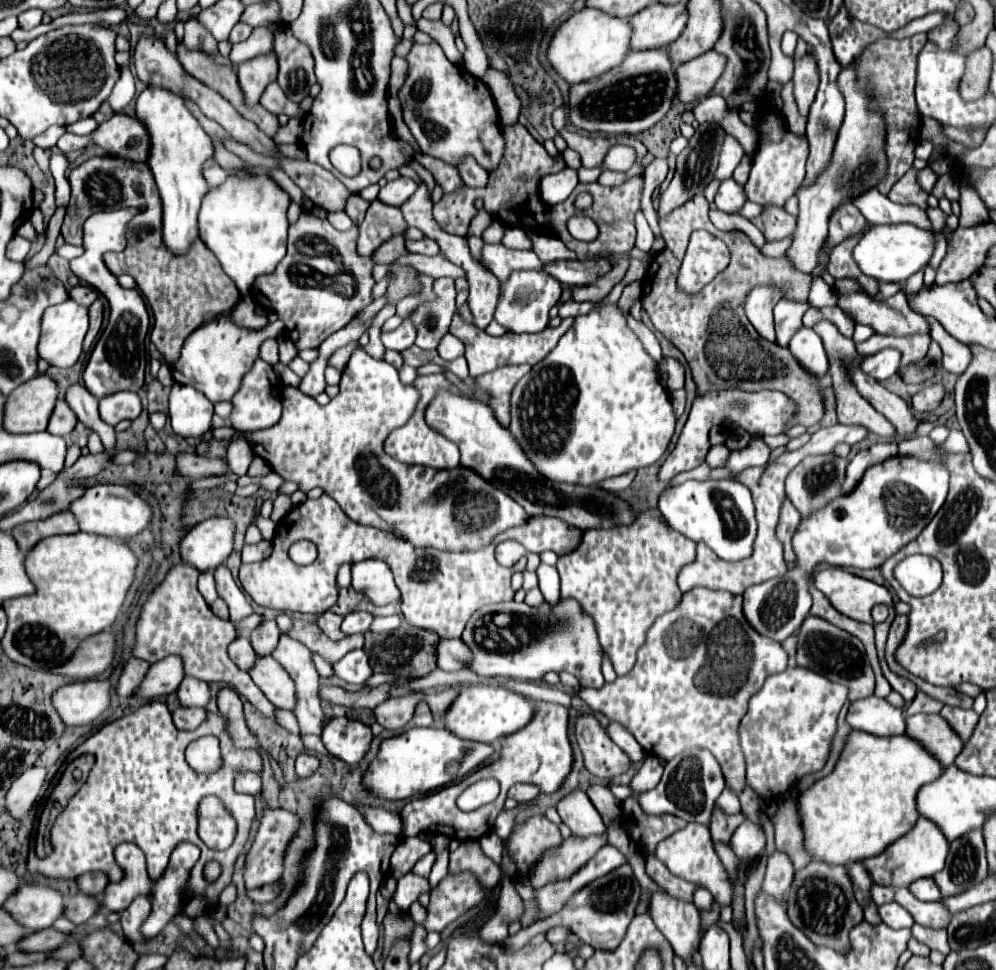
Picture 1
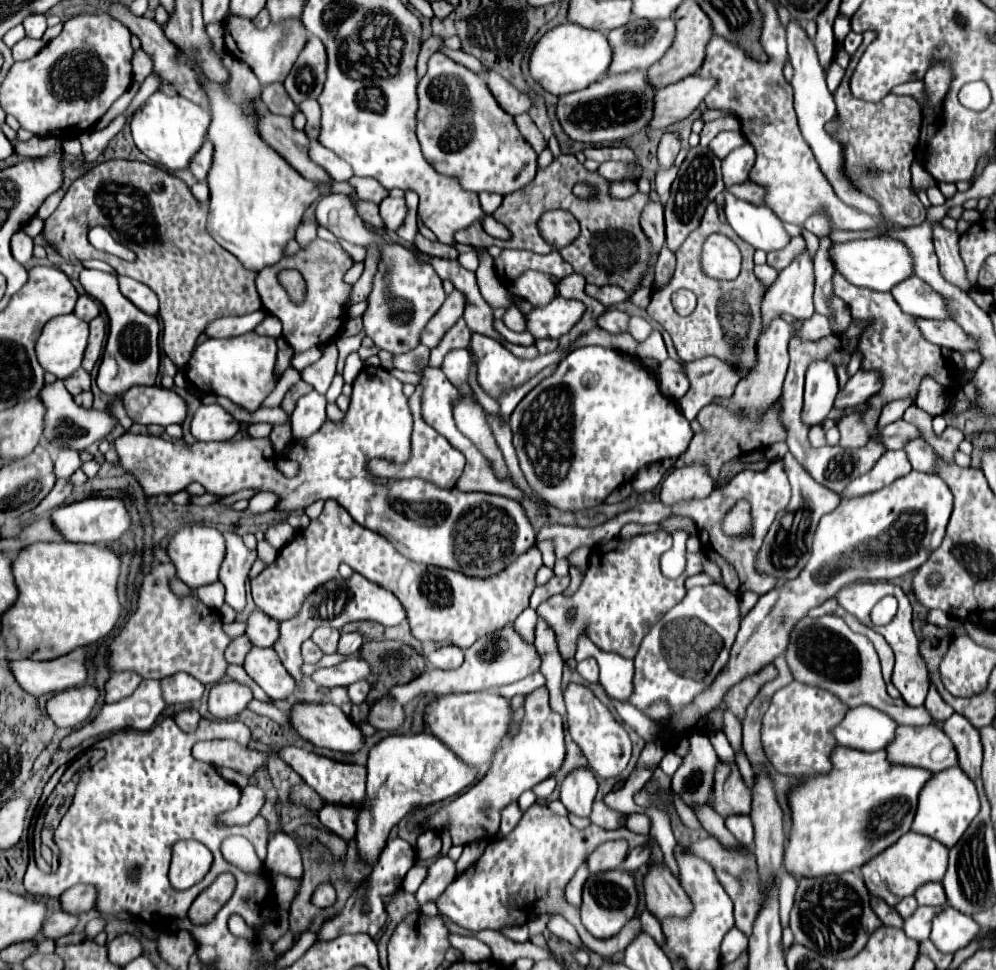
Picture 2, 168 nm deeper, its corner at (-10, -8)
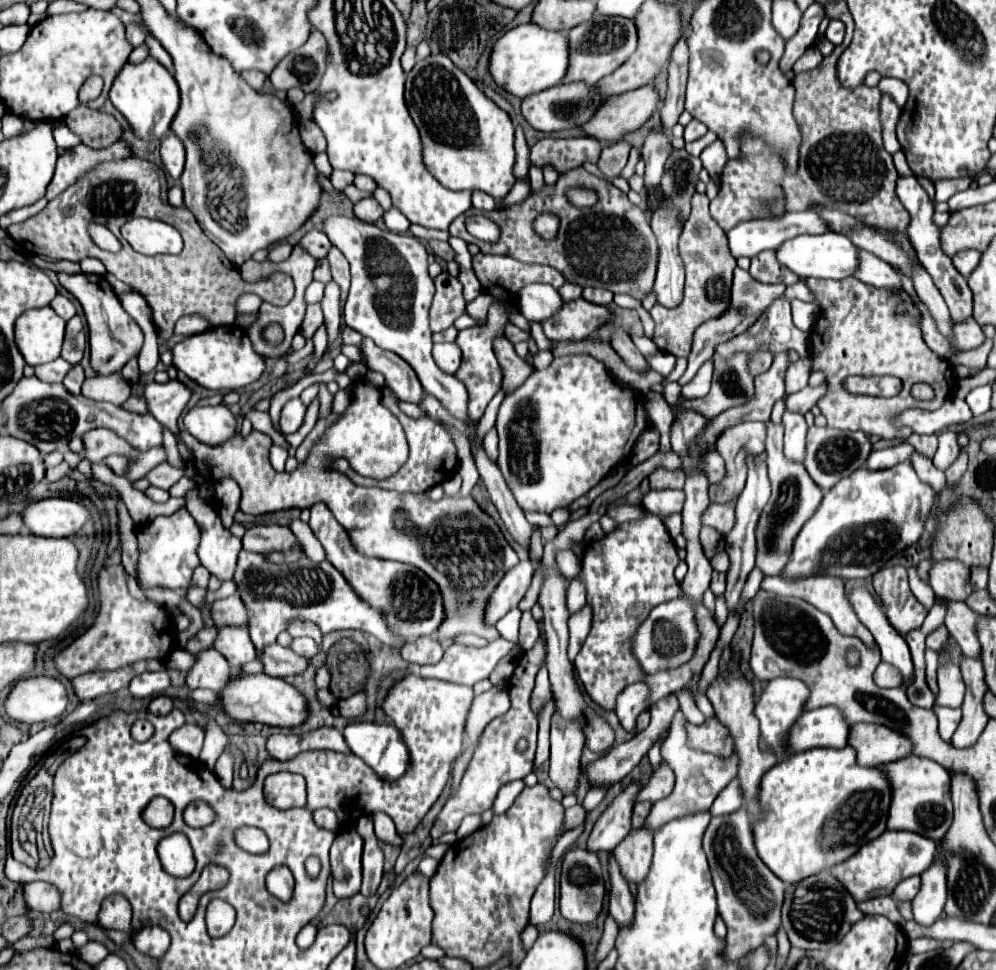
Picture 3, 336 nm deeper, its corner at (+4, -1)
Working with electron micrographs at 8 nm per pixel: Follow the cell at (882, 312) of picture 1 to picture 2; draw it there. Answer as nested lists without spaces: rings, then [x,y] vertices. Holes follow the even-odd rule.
[[[916,320],[916,326],[920,328],[922,336],[932,342],[938,344],[942,348],[950,348],[950,350],[976,350],[976,342],[964,334],[964,330],[960,330],[960,326],[952,320]]]

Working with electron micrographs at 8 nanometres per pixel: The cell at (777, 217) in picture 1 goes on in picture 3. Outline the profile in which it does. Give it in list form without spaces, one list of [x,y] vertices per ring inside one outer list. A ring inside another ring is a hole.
[[[772,249],[770,251],[762,251],[760,255],[752,257],[750,275],[754,279],[758,279],[760,283],[788,283],[788,281],[798,281],[798,275],[790,273],[790,269],[782,267],[776,261]]]

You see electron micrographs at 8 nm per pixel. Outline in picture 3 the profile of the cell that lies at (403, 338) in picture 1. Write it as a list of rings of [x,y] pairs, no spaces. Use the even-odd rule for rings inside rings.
[[[442,271],[438,277],[434,277],[434,285],[436,295],[430,307],[430,329],[438,333],[448,329],[458,315],[462,315],[466,301],[462,295],[462,283],[448,271]]]

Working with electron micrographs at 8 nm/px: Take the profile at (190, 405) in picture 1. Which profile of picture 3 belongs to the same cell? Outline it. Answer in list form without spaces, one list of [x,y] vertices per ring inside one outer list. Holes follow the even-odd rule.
[[[226,405],[190,409],[184,417],[184,427],[200,443],[206,443],[210,447],[226,443],[230,435],[236,435],[236,419]]]

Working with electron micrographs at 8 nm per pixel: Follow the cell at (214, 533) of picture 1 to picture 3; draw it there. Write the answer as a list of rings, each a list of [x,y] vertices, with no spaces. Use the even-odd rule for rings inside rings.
[[[182,507],[172,515],[158,515],[138,531],[138,583],[142,589],[188,589],[192,571],[200,565],[196,549],[200,543],[200,529],[192,515]]]

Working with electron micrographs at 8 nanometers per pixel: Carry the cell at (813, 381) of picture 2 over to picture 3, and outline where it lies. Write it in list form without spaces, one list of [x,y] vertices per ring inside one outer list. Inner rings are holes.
[[[786,411],[782,417],[782,423],[786,427],[786,433],[784,433],[784,455],[786,455],[786,459],[790,459],[794,463],[804,463],[806,433],[808,433],[808,425],[806,425],[804,417],[798,413]]]

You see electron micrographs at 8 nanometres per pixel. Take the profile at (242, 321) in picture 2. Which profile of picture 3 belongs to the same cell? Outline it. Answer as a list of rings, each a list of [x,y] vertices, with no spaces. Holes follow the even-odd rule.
[[[186,315],[186,317],[182,317],[182,319],[176,323],[176,327],[174,327],[174,335],[190,337],[190,335],[194,335],[194,333],[202,333],[202,331],[206,331],[208,327],[210,327],[210,323],[204,321],[202,317],[198,317],[198,315]]]

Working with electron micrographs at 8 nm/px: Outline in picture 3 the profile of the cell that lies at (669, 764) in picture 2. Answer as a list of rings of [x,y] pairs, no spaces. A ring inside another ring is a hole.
[[[678,711],[678,715],[674,715],[674,723],[670,725],[670,735],[662,745],[662,759],[672,767],[674,775],[676,775],[676,787],[674,791],[666,797],[654,803],[646,825],[654,831],[660,825],[664,825],[670,819],[694,813],[694,811],[706,811],[712,807],[712,801],[716,799],[716,795],[736,777],[738,773],[738,755],[730,755],[730,759],[718,759],[718,755],[710,755],[704,751],[694,751],[692,747],[688,747],[686,743],[686,717],[682,715],[682,711]]]

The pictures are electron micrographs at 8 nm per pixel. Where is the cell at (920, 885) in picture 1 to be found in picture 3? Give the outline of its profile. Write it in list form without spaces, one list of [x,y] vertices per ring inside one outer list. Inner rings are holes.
[[[916,875],[916,877],[908,877],[908,879],[904,879],[904,881],[900,881],[898,883],[898,887],[894,889],[894,893],[892,893],[892,897],[898,901],[898,899],[902,899],[902,901],[912,901],[914,897],[916,897],[916,893],[918,893],[918,887],[920,887],[920,877]]]

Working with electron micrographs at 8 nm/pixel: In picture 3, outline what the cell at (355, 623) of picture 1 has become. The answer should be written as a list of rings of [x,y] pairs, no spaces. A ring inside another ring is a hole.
[[[298,637],[298,639],[292,639],[290,649],[292,649],[296,655],[302,655],[302,657],[314,657],[314,655],[320,653],[320,649],[316,647],[316,643],[314,643],[310,637]]]

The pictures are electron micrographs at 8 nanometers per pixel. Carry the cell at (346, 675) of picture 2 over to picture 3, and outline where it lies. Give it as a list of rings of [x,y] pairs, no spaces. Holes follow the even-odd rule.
[[[270,643],[266,651],[256,651],[256,659],[262,663],[264,673],[272,677],[286,677],[296,675],[306,669],[306,659],[292,653],[286,647],[280,647],[278,643]]]

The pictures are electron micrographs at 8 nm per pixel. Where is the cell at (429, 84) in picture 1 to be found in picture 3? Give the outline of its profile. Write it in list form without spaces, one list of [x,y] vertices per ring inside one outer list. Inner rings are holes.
[[[430,55],[414,65],[406,77],[406,107],[414,119],[422,145],[424,163],[428,171],[448,189],[478,189],[492,195],[496,201],[504,199],[514,187],[514,125],[506,111],[502,111],[492,99],[488,99],[476,83],[460,71],[446,55]]]

